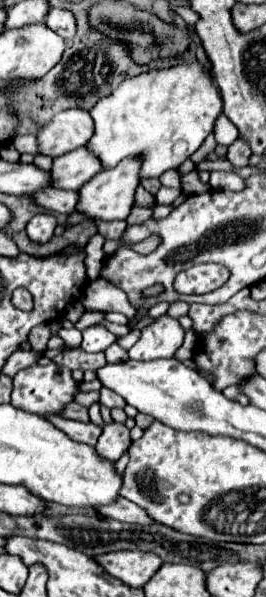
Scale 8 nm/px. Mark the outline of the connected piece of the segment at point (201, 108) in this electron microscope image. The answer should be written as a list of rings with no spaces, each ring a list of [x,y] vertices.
[[[199,62],[191,66],[179,66],[169,70],[153,70],[139,74],[135,78],[127,78],[111,96],[101,98],[93,110],[89,112],[95,124],[95,132],[91,140],[85,144],[89,152],[93,152],[103,170],[117,166],[123,158],[139,158],[141,170],[139,178],[159,178],[165,170],[179,168],[199,146],[201,142],[213,132],[213,124],[223,110],[223,102],[219,96],[219,88],[213,82],[213,76],[205,74]]]

